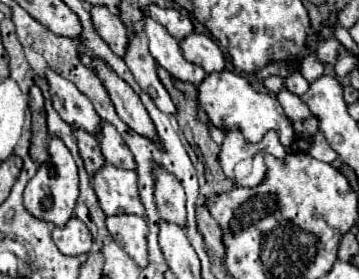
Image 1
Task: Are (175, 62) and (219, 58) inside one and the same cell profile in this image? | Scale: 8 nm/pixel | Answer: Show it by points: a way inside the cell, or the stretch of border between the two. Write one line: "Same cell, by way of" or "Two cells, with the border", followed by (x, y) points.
Two cells, with the border (180, 42), (185, 59), (195, 65), (200, 65), (205, 70), (206, 75)

